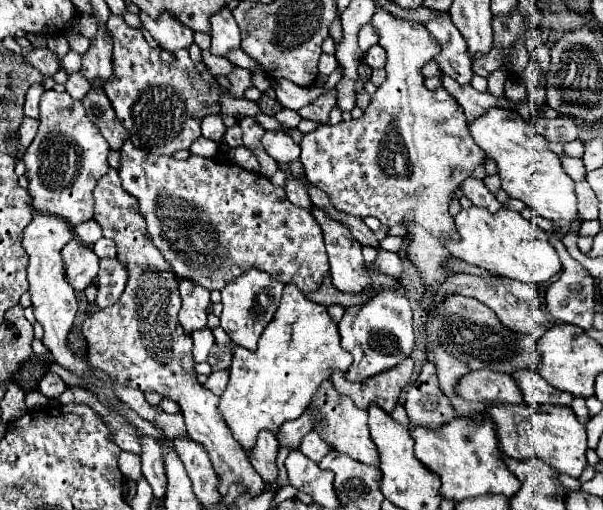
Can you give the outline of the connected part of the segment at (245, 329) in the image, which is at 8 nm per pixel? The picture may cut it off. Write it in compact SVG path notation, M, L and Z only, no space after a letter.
M248 268L248 272L234 278L234 282L230 282L226 288L222 288L224 312L220 316L220 326L224 328L224 332L232 338L232 342L236 346L256 350L262 330L266 328L266 324L272 320L272 316L278 310L282 290L284 290L284 284L280 280L274 280L274 276L270 276L268 272L262 272L258 268Z

